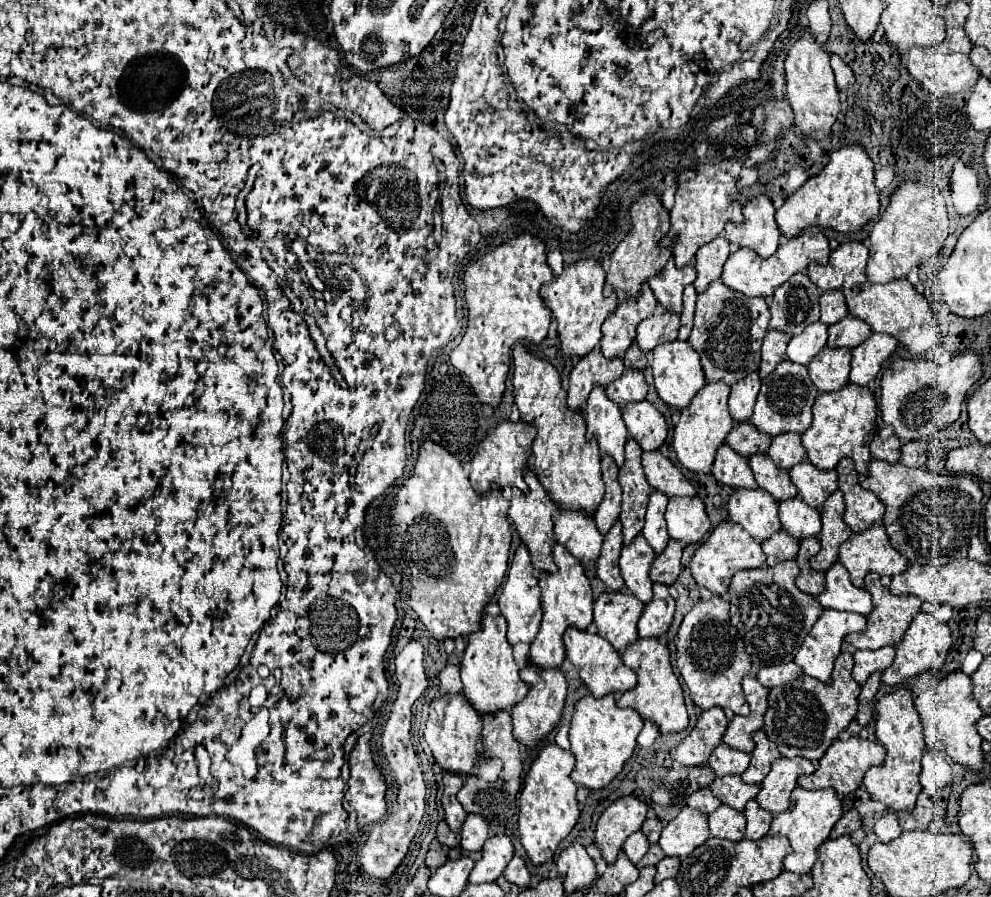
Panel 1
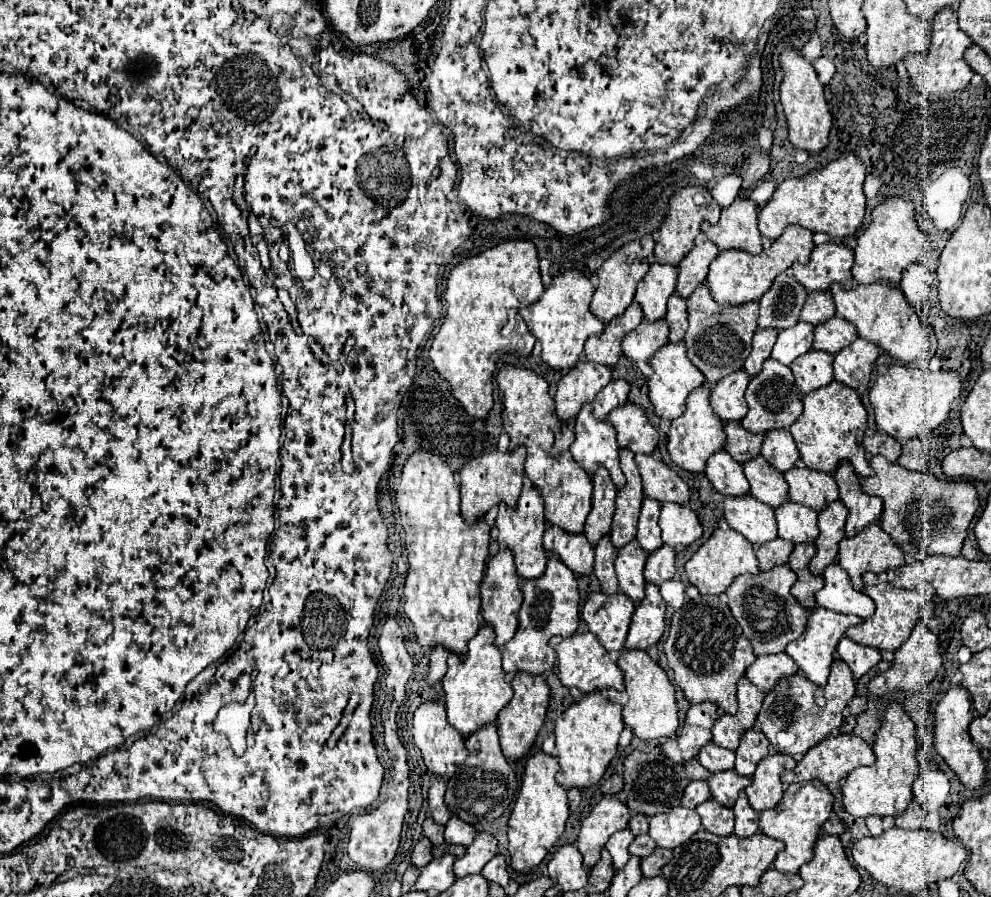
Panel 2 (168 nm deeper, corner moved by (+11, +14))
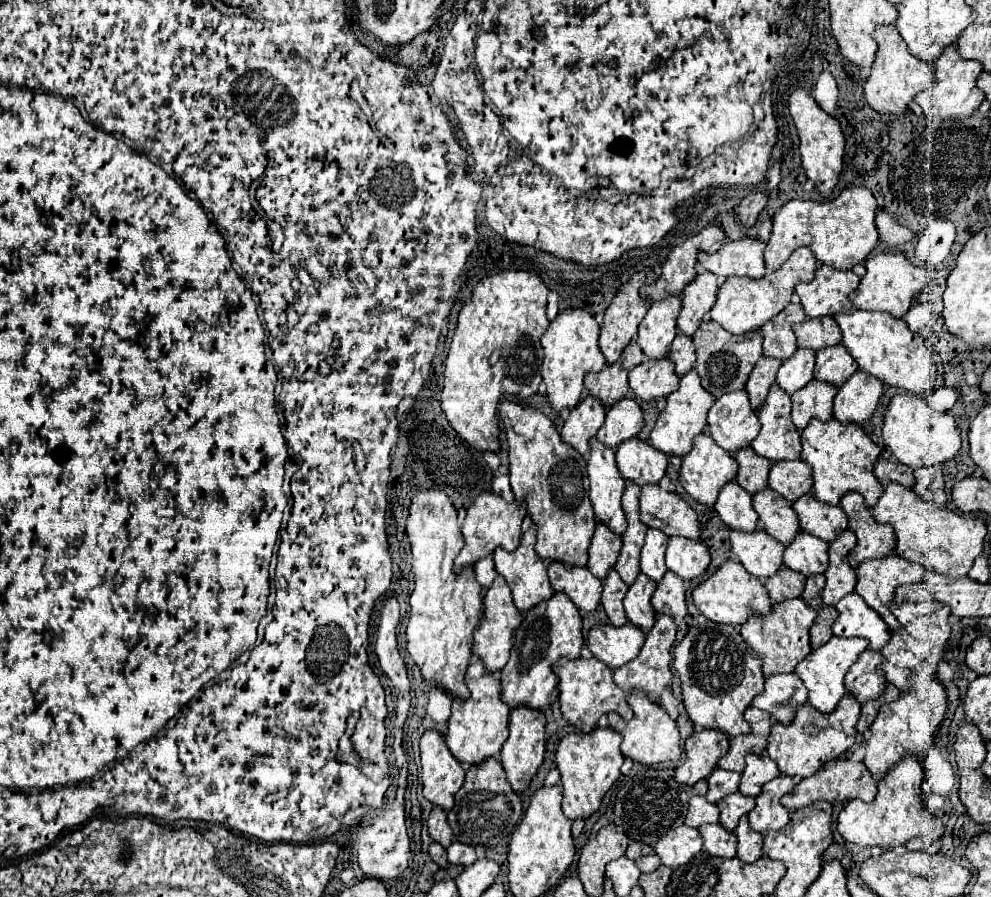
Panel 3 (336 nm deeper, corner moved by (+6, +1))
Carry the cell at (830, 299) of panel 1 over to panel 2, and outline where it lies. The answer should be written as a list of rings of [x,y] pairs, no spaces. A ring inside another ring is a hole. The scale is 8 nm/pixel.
[[[814,290],[808,292],[804,308],[800,312],[800,320],[810,322],[812,326],[822,324],[824,320],[834,316],[834,302],[832,302],[832,294],[828,290]]]

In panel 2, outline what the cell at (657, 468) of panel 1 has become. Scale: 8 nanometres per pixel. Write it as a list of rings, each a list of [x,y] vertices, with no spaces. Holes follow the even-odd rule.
[[[636,454],[644,494],[658,502],[686,504],[690,500],[688,484],[664,462],[654,460],[650,454]]]

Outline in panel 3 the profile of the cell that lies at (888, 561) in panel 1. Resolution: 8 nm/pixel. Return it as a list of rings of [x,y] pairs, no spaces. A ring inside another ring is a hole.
[[[889,555],[883,559],[871,559],[859,565],[857,569],[857,593],[865,599],[865,603],[875,609],[881,619],[889,625],[891,631],[899,631],[901,625],[895,615],[889,611],[889,603],[895,597],[895,589],[901,583],[921,583],[925,569],[903,561],[897,555]]]

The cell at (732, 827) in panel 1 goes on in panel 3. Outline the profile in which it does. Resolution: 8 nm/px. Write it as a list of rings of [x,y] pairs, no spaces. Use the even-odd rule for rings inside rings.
[[[719,823],[703,825],[699,827],[699,833],[703,837],[703,849],[711,857],[735,857],[737,837],[733,833],[727,833]]]

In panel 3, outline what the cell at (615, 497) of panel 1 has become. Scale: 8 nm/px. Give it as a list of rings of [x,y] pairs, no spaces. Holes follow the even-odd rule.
[[[597,523],[591,547],[589,547],[589,563],[587,569],[597,577],[597,579],[605,579],[607,571],[615,567],[617,557],[619,557],[619,549],[621,549],[621,537],[611,533],[605,525]]]

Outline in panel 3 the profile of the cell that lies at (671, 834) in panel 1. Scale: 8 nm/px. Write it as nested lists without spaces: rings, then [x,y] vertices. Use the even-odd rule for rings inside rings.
[[[683,825],[681,829],[673,829],[665,837],[661,837],[659,843],[655,845],[655,851],[661,859],[661,865],[677,869],[685,865],[691,857],[695,857],[701,851],[701,847],[703,841],[699,831]]]

